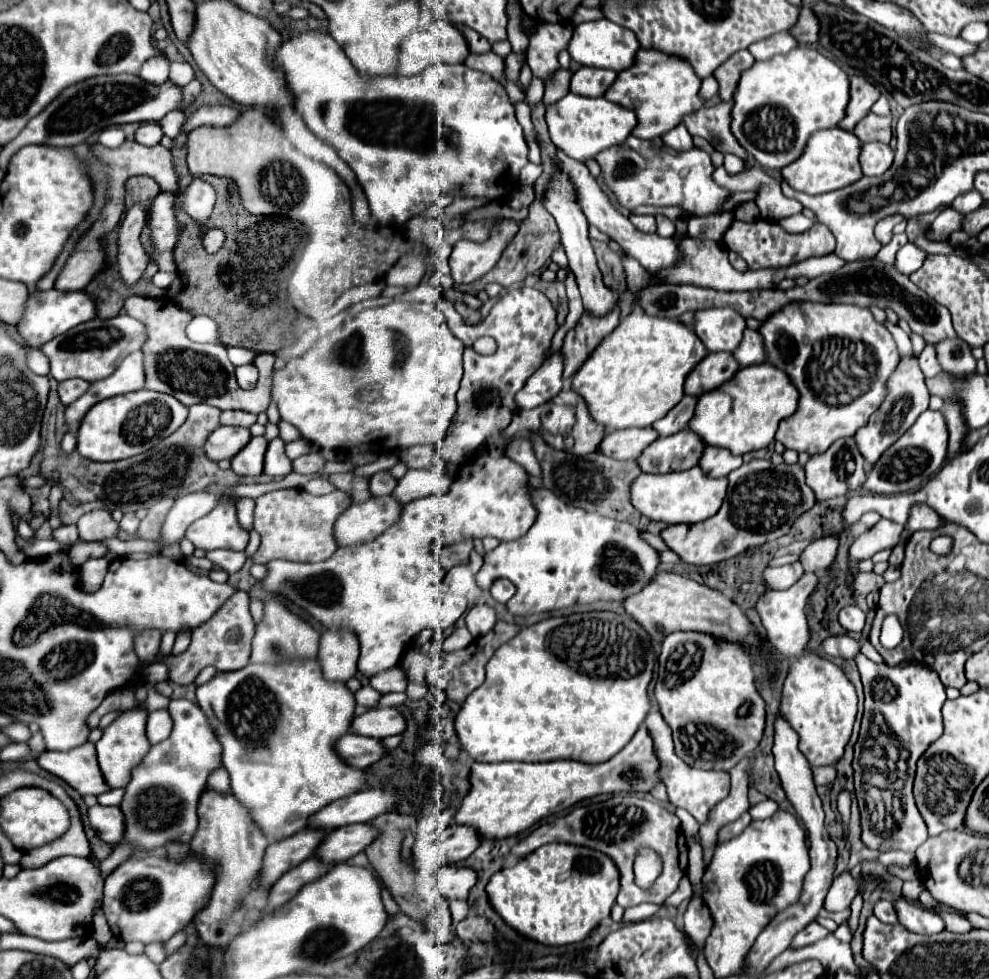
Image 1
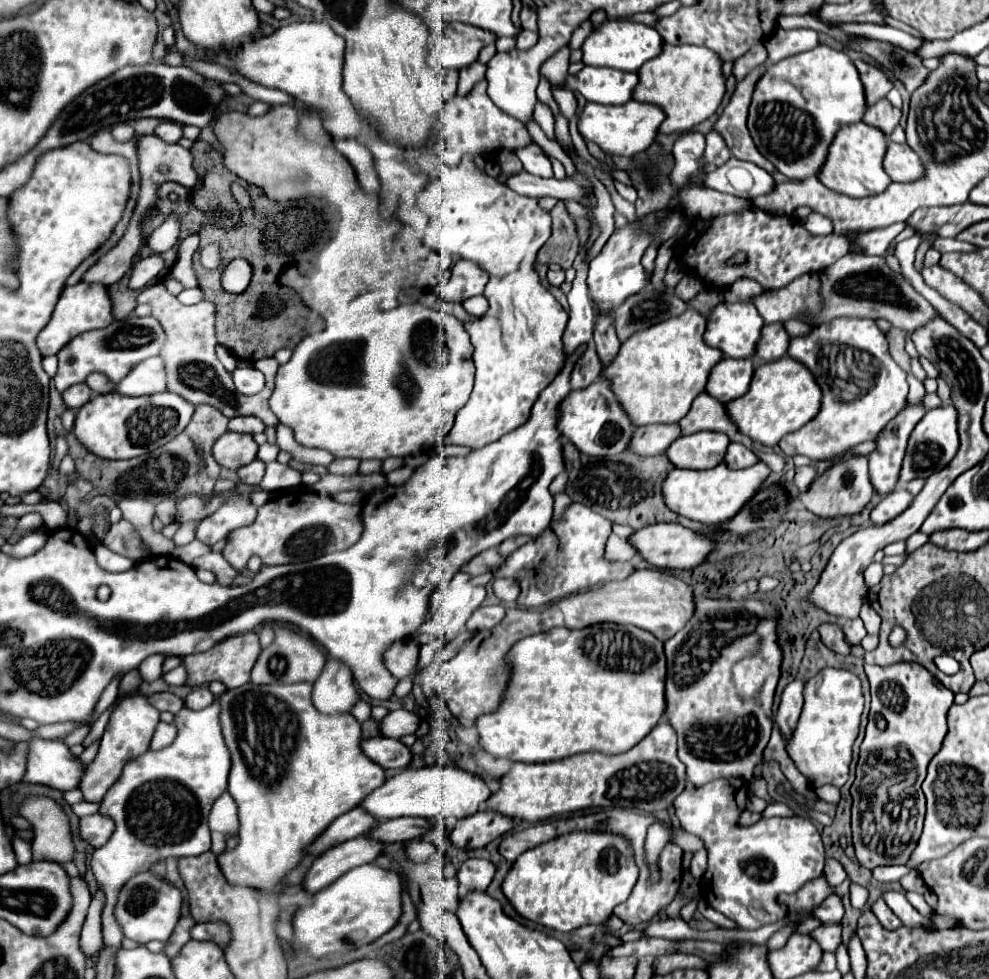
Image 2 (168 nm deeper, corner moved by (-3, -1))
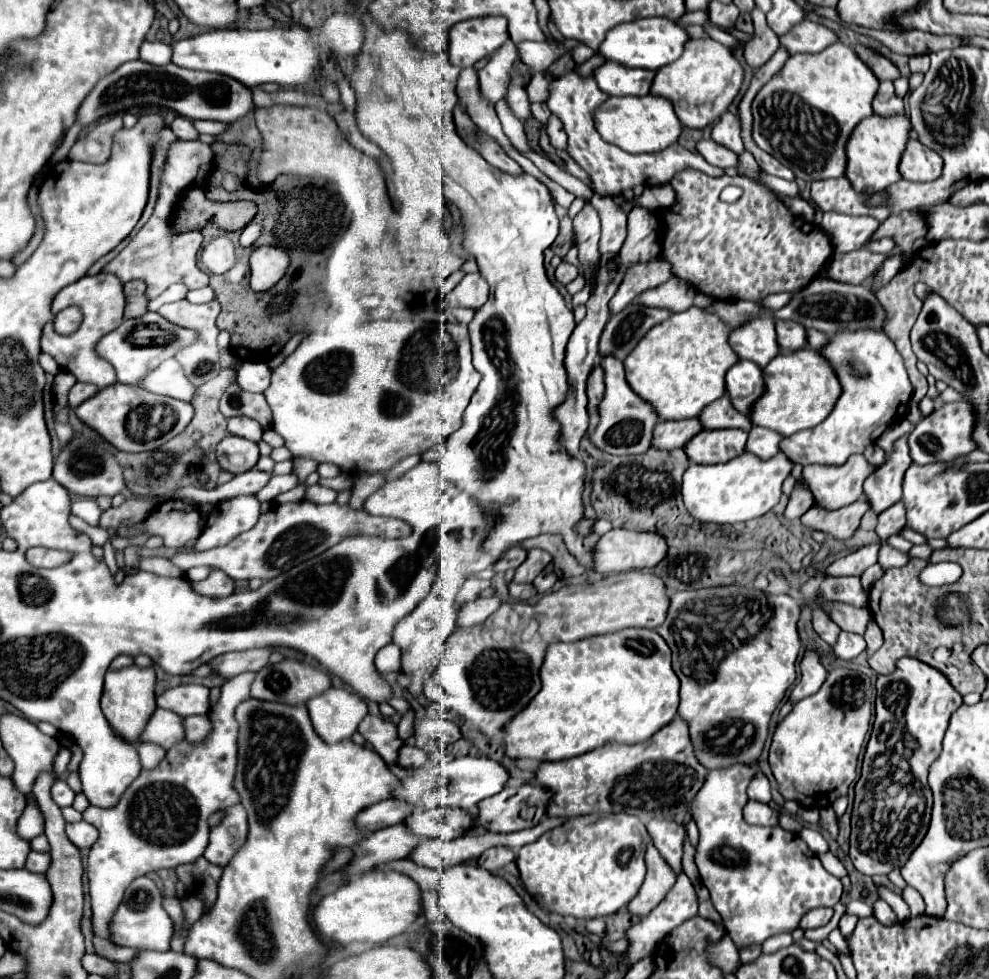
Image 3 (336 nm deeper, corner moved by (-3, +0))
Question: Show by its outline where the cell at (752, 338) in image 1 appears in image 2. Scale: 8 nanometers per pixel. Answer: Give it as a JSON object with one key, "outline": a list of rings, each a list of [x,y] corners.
{"outline":[[[781,323],[765,325],[755,349],[755,357],[761,361],[777,361],[787,353],[787,343],[789,335],[785,333]]]}

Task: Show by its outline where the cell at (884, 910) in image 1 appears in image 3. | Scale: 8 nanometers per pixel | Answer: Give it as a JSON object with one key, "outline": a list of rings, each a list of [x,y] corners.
{"outline":[[[879,898],[873,906],[875,906],[875,918],[877,918],[881,924],[885,924],[885,926],[893,926],[893,924],[897,922],[895,912],[891,910],[891,906],[889,906],[885,900]]]}

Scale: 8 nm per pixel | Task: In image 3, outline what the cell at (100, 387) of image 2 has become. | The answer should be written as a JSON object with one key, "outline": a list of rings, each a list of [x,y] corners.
{"outline":[[[99,272],[95,276],[83,276],[81,280],[69,284],[67,288],[59,290],[53,296],[51,314],[57,314],[67,306],[79,306],[81,308],[83,322],[81,322],[79,330],[75,334],[69,334],[69,336],[59,336],[53,330],[53,322],[47,322],[43,328],[43,336],[41,336],[41,350],[51,354],[57,360],[57,364],[61,366],[61,370],[75,374],[75,378],[79,382],[91,382],[91,384],[99,386],[99,390],[115,384],[117,382],[115,368],[105,358],[99,358],[99,354],[95,354],[97,352],[95,346],[105,334],[113,332],[123,322],[123,310],[125,310],[123,282],[115,274],[109,274],[109,272]]]}

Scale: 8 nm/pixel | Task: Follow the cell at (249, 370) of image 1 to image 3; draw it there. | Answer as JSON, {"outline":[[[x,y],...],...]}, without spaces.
{"outline":[[[245,362],[237,372],[237,382],[247,392],[265,392],[271,384],[271,370],[265,362]]]}

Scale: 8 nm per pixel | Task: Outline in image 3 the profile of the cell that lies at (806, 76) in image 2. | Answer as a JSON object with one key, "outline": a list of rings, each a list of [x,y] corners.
{"outline":[[[835,42],[817,54],[793,54],[783,70],[775,74],[753,100],[753,142],[777,158],[783,166],[793,170],[797,180],[815,182],[825,178],[841,178],[847,168],[845,146],[853,128],[867,116],[873,114],[871,102],[877,94],[879,80],[871,68],[853,52],[853,48]]]}

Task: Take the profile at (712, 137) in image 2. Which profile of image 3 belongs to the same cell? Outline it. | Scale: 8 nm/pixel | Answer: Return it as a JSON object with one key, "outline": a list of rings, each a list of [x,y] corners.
{"outline":[[[725,112],[719,122],[713,126],[713,132],[711,132],[711,138],[731,150],[735,150],[737,154],[741,154],[745,150],[743,146],[743,138],[741,138],[741,122],[739,122],[739,116],[731,114],[731,112]]]}

